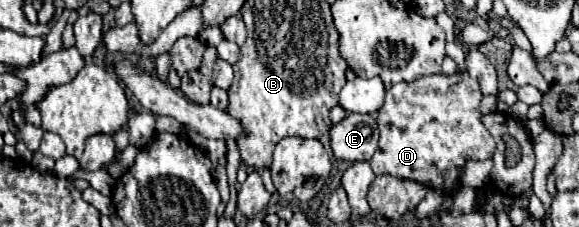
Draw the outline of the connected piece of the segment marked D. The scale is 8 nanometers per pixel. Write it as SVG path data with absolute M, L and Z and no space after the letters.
M467 71L463 73L437 73L437 75L423 75L411 83L397 83L387 91L385 103L379 109L377 125L381 131L379 147L375 155L369 159L371 169L375 175L391 175L405 181L417 181L429 189L443 191L445 195L455 195L461 189L461 171L469 159L485 161L493 157L493 137L485 131L481 123L481 87L477 79L471 79Z

